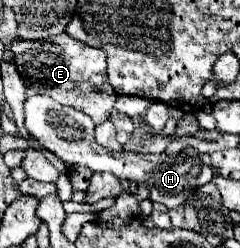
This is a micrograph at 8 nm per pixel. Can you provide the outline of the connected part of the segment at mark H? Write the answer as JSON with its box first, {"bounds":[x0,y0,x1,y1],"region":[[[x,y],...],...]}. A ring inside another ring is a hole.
{"bounds":[24,95,214,209],"region":[[[30,95],[24,103],[24,115],[26,115],[24,125],[28,133],[48,151],[58,155],[66,165],[84,165],[92,171],[110,171],[122,181],[144,183],[150,189],[150,201],[158,201],[168,209],[176,209],[188,199],[192,191],[214,179],[214,171],[208,165],[204,165],[200,157],[190,157],[186,153],[178,153],[178,155],[166,155],[166,153],[144,155],[130,151],[114,153],[100,147],[94,139],[94,121],[72,107],[64,107],[56,103],[48,95]]]}

